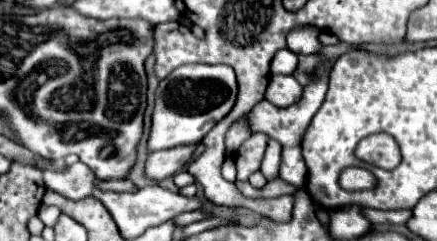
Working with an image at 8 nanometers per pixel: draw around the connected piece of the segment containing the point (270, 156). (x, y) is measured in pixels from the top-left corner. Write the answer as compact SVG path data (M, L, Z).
M270 139L270 141L268 141L268 147L266 147L266 153L264 153L262 169L260 169L268 181L278 177L278 169L280 169L280 153L282 153L282 145L280 145L278 141Z

